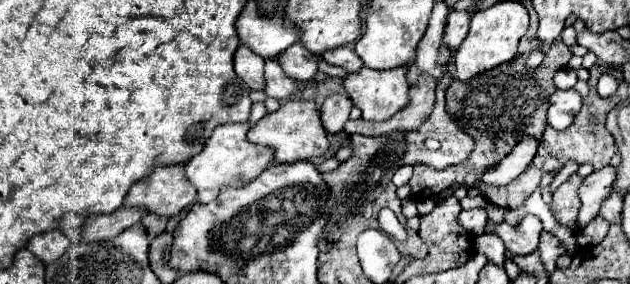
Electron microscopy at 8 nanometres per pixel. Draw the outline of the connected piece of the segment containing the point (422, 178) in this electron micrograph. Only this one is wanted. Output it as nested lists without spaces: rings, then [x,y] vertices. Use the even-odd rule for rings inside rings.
[[[564,43],[556,45],[554,49],[556,51],[548,51],[548,59],[544,59],[532,73],[530,69],[526,69],[524,59],[518,57],[506,65],[476,75],[468,83],[462,83],[460,79],[454,79],[450,83],[450,87],[446,89],[446,109],[454,123],[458,123],[462,131],[470,133],[476,145],[472,157],[466,159],[466,163],[446,167],[444,171],[432,171],[430,167],[416,165],[416,171],[410,179],[414,201],[418,199],[424,201],[434,195],[440,195],[454,183],[462,185],[468,173],[476,173],[482,169],[482,161],[498,161],[498,157],[506,157],[514,149],[514,143],[522,139],[522,135],[530,135],[542,141],[542,133],[546,129],[546,109],[550,105],[550,95],[556,89],[554,73],[564,69],[572,57],[570,51],[564,51],[566,49]],[[484,77],[488,77],[488,85],[484,83]]]

